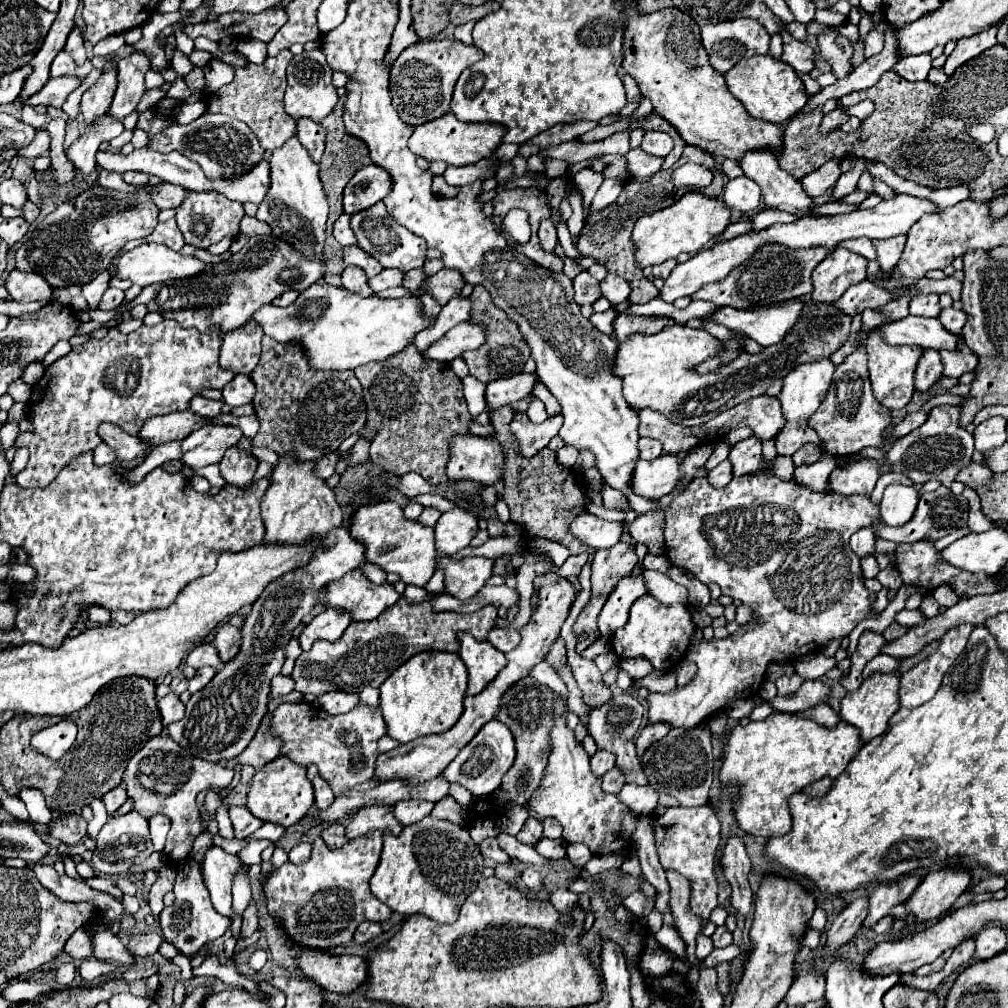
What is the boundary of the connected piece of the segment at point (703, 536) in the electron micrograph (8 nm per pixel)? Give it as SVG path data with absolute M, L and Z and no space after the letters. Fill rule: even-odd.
M759 471L759 473L751 473L751 475L745 475L745 477L733 477L731 483L723 489L713 489L709 485L709 481L705 477L701 479L693 479L685 489L683 493L679 493L665 509L665 545L667 545L667 555L671 559L673 565L679 565L687 571L691 571L701 583L703 581L713 581L721 587L723 595L733 595L737 597L739 601L743 601L745 605L749 605L753 611L755 611L755 617L751 623L747 625L741 625L741 629L733 635L733 637L727 637L727 639L713 639L713 641L701 641L701 643L695 643L689 647L687 651L687 659L691 661L699 661L699 671L697 675L693 677L691 683L687 683L685 687L677 687L669 693L649 693L647 701L649 701L649 711L647 711L647 719L649 723L667 723L669 727L685 727L685 729L693 729L697 725L701 725L703 721L707 721L713 713L717 713L719 709L725 709L733 699L737 699L739 695L747 695L747 697L755 697L759 693L759 687L761 687L761 677L765 675L767 671L767 665L771 661L793 661L797 659L799 655L805 655L805 653L815 653L815 651L821 651L821 647L825 647L831 639L837 639L837 637L847 637L853 627L863 619L863 617L873 617L869 607L876 598L876 594L867 591L865 583L863 583L863 575L861 567L859 567L859 559L853 557L853 551L849 549L849 537L861 529L861 527L871 527L877 519L879 519L879 505L873 505L871 503L871 497L841 497L839 493L833 493L833 491L813 491L813 489L807 489L807 487L801 487L797 481L781 481L779 477L773 477L765 471Z

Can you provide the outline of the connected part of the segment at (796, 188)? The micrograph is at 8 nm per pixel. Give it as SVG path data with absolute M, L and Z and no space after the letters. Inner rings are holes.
M751 151L741 159L741 169L761 187L763 201L769 207L793 213L797 217L817 217L817 213L813 213L815 203L803 191L801 181L785 173L773 153Z

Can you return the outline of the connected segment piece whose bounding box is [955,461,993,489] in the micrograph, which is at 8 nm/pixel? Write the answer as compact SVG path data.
M971 461L971 463L959 473L959 477L955 477L955 481L961 481L961 483L965 483L967 487L977 489L977 485L987 483L987 481L991 479L991 475L993 475L993 473L991 473L989 469L985 469L985 465Z

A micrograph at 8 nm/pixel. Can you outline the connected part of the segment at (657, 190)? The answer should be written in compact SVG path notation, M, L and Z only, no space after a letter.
M671 169L669 171L659 171L655 173L651 179L647 181L637 181L631 179L627 181L627 185L623 187L619 199L607 207L603 207L599 213L591 213L587 215L585 227L581 231L579 237L579 245L577 249L581 251L583 257L593 257L599 261L607 261L607 269L609 273L617 273L621 277L625 277L627 281L631 281L631 297L629 301L633 303L647 303L651 299L655 299L659 295L657 287L643 275L641 267L637 265L635 257L633 257L633 243L631 243L631 231L633 231L633 223L643 215L643 213L653 213L659 211L663 207L673 205L675 201L681 199L681 195L685 193L685 187L675 187L671 181Z

